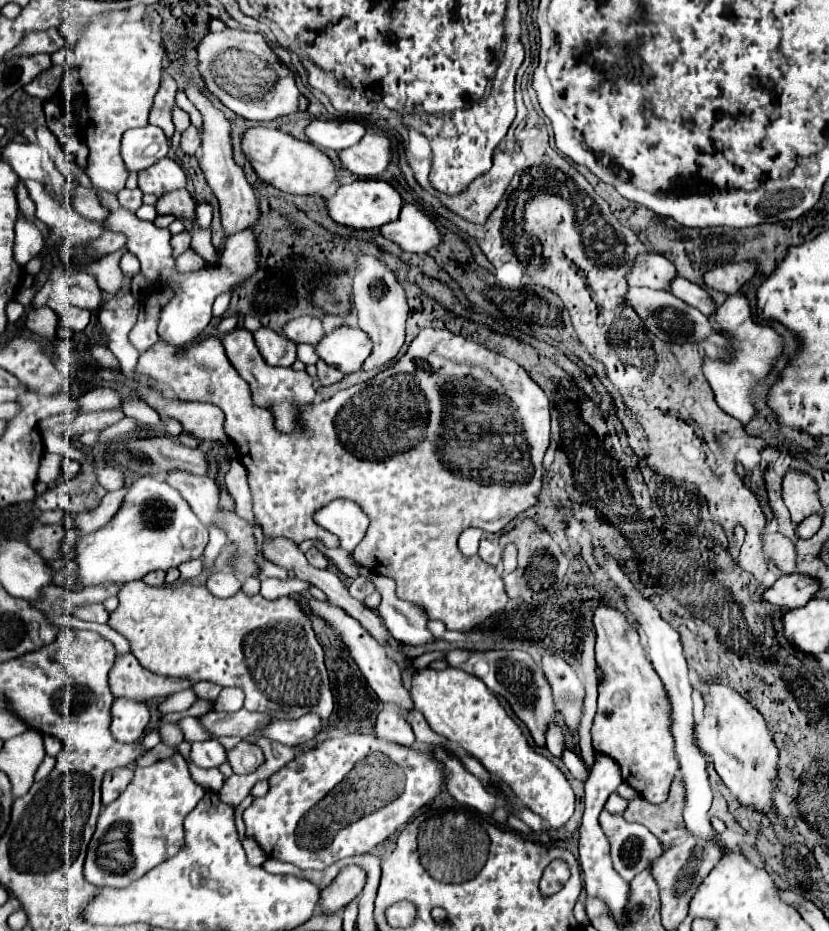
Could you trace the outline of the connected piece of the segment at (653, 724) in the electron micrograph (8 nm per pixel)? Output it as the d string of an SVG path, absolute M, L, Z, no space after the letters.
M600 605L594 613L594 627L598 635L596 667L602 677L598 683L598 711L592 725L592 745L620 765L622 779L630 787L646 801L660 805L668 799L670 783L678 773L664 685L646 659L634 625L620 611Z

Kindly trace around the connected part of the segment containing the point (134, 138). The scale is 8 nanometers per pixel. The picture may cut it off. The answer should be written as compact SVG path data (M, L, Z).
M146 125L140 129L128 129L122 135L120 155L128 173L140 173L166 157L170 145L160 127Z

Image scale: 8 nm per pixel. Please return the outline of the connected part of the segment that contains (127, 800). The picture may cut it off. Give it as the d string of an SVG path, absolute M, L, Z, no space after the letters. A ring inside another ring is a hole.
M178 753L150 767L136 767L126 791L98 817L86 853L84 877L96 887L124 887L148 869L174 857L184 845L184 817L196 807L204 793L206 791L192 779L186 759Z

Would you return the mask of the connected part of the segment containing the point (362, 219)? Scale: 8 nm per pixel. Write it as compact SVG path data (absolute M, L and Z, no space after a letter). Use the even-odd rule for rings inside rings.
M358 179L350 185L340 185L334 197L326 199L326 211L332 217L332 221L352 229L378 229L388 221L396 221L400 205L402 197L398 195L398 191L390 183L380 179Z

